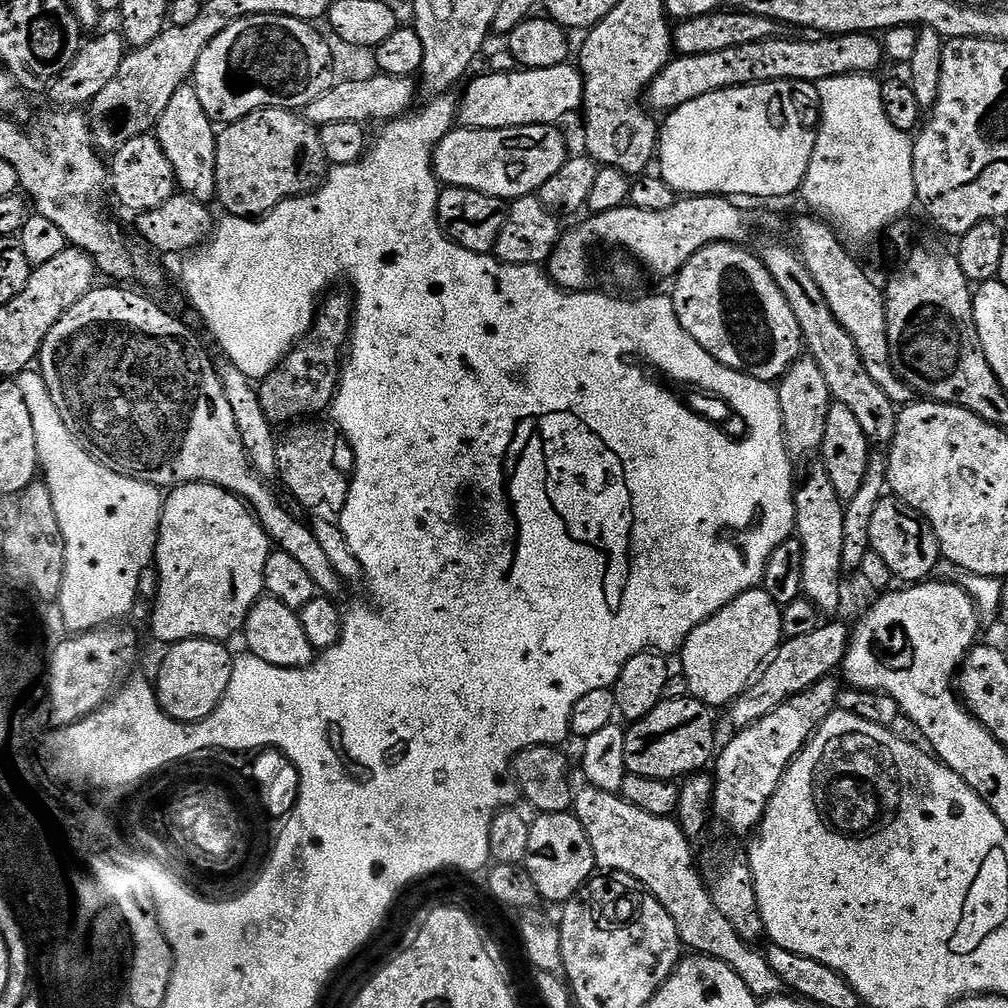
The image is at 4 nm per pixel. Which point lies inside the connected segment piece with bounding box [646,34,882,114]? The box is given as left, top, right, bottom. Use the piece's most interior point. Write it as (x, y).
(684, 78)

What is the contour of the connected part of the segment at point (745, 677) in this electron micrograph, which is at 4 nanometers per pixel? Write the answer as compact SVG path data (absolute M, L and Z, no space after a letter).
M757 586L743 592L738 598L734 598L734 602L718 610L718 614L694 628L684 639L683 649L679 653L680 664L684 667L684 680L688 683L687 695L693 700L701 700L712 710L720 707L723 709L738 699L782 643L781 609L781 605L776 604L774 598L764 592L763 587Z

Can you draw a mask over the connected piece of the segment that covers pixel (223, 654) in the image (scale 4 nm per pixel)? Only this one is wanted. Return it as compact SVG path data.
M184 640L180 644L173 644L167 649L164 661L160 664L160 673L154 677L154 687L157 702L161 710L172 720L180 720L184 724L198 722L206 718L212 710L222 702L226 690L230 686L232 673L233 653L228 653L223 643L215 640Z

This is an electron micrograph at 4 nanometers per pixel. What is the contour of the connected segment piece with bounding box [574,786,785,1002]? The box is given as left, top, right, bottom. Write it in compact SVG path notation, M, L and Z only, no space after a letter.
M591 786L583 787L577 787L574 792L574 815L586 830L586 838L590 838L597 865L605 873L619 874L649 892L668 911L670 918L674 918L681 945L693 953L726 962L726 966L730 966L730 970L734 970L734 974L738 974L738 978L746 982L746 990L750 990L750 994L754 994L757 1000L763 1002L770 996L781 995L785 991L784 983L768 965L767 955L763 951L755 952L752 949L755 947L741 939L734 926L730 926L730 922L722 918L722 913L714 906L703 875L698 868L696 872L696 860L692 857L691 846L688 845L691 844L689 837L685 836L679 823L667 816L646 814L646 810L638 810L638 806L626 802L615 792L602 792Z

